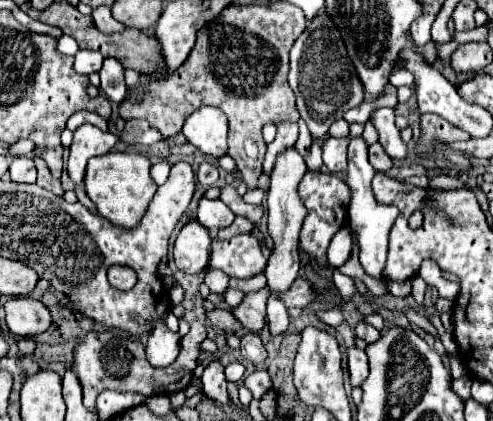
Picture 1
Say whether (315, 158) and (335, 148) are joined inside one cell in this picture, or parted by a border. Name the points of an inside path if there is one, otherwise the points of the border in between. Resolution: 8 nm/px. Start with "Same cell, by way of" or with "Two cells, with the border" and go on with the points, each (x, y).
Two cells, with the border (324, 165), (322, 155), (324, 143), (327, 143), (326, 137)

